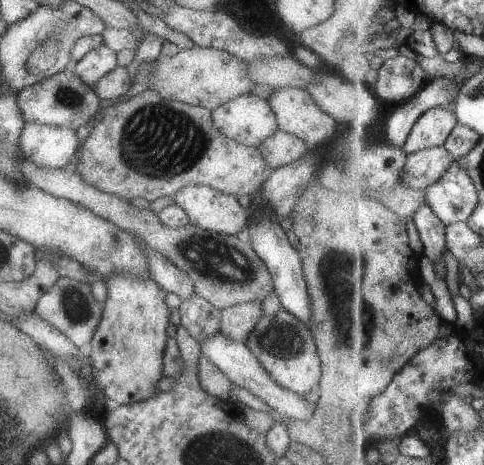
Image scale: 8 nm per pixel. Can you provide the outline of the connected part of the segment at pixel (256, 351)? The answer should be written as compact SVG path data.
M280 310L273 316L262 314L261 319L257 320L255 328L247 334L245 346L253 354L253 358L257 360L263 372L279 388L285 388L289 392L303 396L313 386L318 385L321 368L314 340L310 331L287 312Z

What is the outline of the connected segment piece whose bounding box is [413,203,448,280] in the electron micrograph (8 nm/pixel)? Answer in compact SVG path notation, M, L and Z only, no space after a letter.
M427 203L423 204L414 214L413 221L420 234L424 250L423 255L427 256L435 267L437 277L444 280L447 270L441 264L441 260L443 260L443 253L448 250L446 225Z

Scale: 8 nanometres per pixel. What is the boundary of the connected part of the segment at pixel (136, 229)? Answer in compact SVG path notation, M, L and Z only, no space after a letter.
M19 157L19 170L25 176L25 180L35 188L51 196L75 202L93 212L95 216L101 216L104 220L115 224L117 228L127 230L129 233L134 232L136 237L149 244L151 248L159 250L171 264L181 272L185 272L185 276L189 276L192 282L193 292L219 310L255 298L261 302L268 294L273 293L273 284L270 283L265 264L259 260L259 256L253 252L249 243L241 242L236 236L219 235L189 224L179 229L168 228L159 222L156 213L150 209L137 209L127 200L100 192L97 188L86 184L70 166L37 168L37 164L33 164L31 160Z

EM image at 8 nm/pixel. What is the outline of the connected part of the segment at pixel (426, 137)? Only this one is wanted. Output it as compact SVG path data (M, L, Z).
M434 107L420 117L401 149L409 155L422 149L445 145L451 132L459 124L454 111Z

